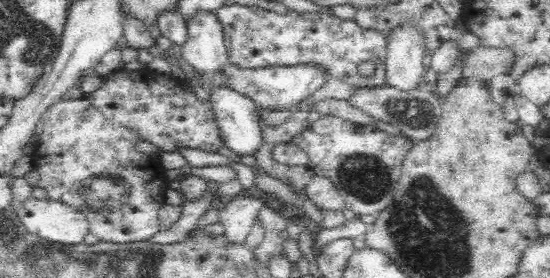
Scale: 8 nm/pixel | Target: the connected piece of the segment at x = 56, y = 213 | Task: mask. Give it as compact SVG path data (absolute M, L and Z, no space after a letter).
M29 196L16 211L30 234L53 243L81 244L90 233L86 215L59 201Z

